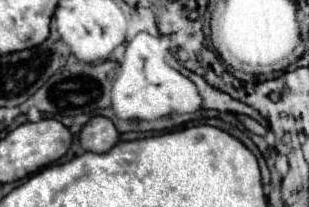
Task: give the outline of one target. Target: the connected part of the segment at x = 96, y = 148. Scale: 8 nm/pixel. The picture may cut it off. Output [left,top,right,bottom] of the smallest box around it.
[79,116,119,152]

